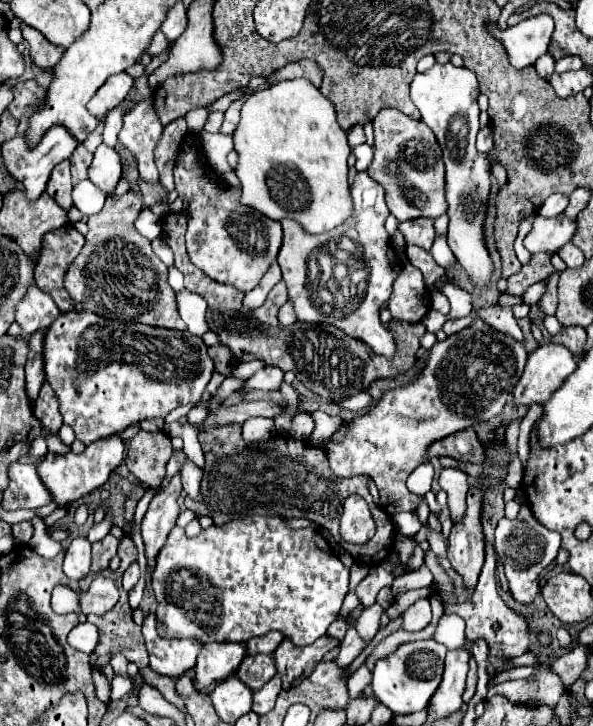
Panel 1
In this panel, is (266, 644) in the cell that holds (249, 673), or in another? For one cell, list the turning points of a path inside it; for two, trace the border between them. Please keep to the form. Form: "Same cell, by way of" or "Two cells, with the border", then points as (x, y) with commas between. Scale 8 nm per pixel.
Two cells, with the border (246, 655), (255, 657), (263, 654), (273, 654)

